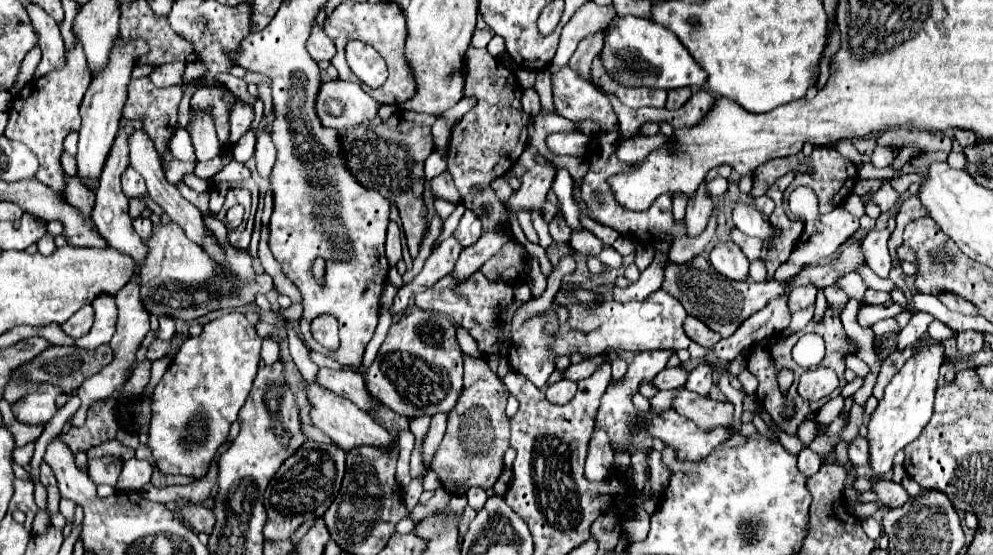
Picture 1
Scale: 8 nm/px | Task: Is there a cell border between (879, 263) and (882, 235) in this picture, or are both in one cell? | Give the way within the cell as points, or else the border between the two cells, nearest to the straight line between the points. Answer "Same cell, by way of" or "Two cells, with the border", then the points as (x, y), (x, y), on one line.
Same cell, by way of (879, 249)

